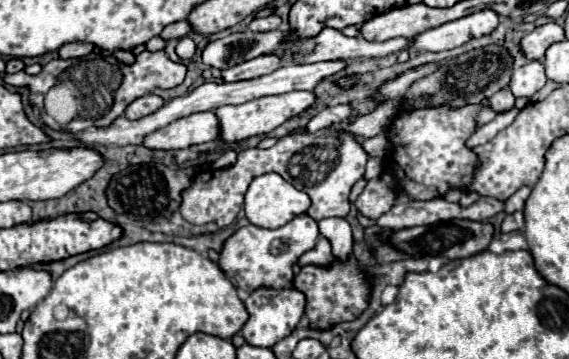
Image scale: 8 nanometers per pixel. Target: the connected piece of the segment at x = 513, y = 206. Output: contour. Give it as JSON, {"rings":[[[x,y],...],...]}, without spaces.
{"rings":[[[522,187],[522,189],[518,189],[508,201],[506,201],[506,213],[516,213],[516,211],[522,211],[524,209],[524,203],[526,203],[526,199],[528,199],[528,195],[530,195],[530,187]]]}

